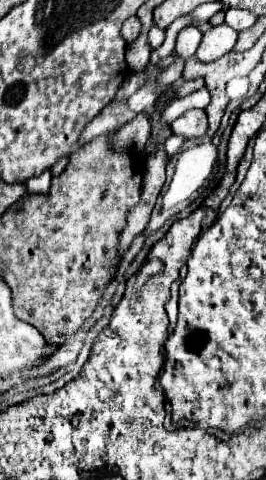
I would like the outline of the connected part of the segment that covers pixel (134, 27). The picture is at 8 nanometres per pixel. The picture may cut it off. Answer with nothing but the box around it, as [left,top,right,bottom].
[122,17,142,43]

